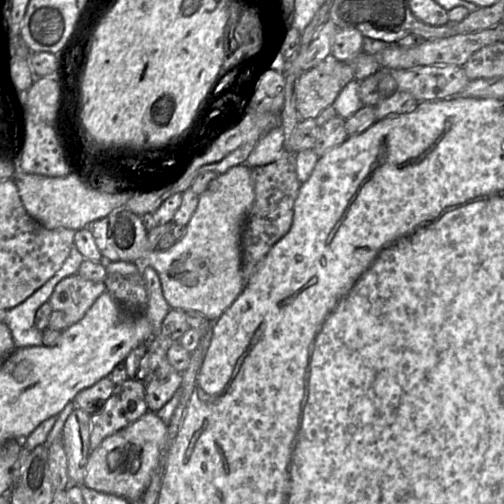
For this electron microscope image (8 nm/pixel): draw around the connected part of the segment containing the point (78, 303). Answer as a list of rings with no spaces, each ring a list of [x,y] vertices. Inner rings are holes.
[[[76,273],[56,285],[49,303],[53,310],[65,313],[68,327],[81,320],[104,291],[106,286],[103,281],[87,280]]]

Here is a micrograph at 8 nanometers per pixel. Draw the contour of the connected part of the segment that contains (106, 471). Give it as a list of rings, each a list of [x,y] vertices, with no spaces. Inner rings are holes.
[[[147,411],[131,425],[105,438],[91,451],[83,484],[80,485],[129,502],[139,501],[150,485],[155,471],[162,467],[166,437],[167,424],[155,412]]]

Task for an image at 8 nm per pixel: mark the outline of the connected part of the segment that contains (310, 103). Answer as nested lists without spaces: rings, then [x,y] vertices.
[[[331,56],[301,74],[294,85],[295,105],[300,119],[315,119],[325,108],[332,106],[340,91],[353,79],[354,61],[339,61]]]

